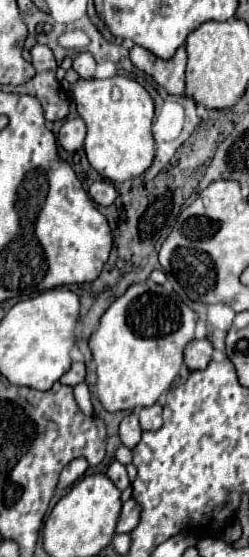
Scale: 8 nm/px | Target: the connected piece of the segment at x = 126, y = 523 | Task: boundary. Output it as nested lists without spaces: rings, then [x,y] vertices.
[[[128,500],[124,502],[124,508],[122,508],[122,514],[120,514],[120,520],[118,520],[118,526],[116,526],[116,532],[132,532],[140,522],[140,506],[136,504],[136,500]]]

